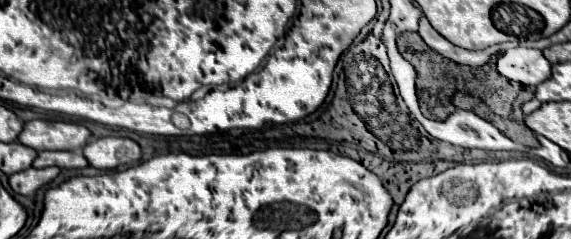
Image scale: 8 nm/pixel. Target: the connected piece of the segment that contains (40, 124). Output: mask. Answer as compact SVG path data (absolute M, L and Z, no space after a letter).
M28 121L18 137L22 145L36 151L80 151L90 139L90 131L80 123L64 121Z

